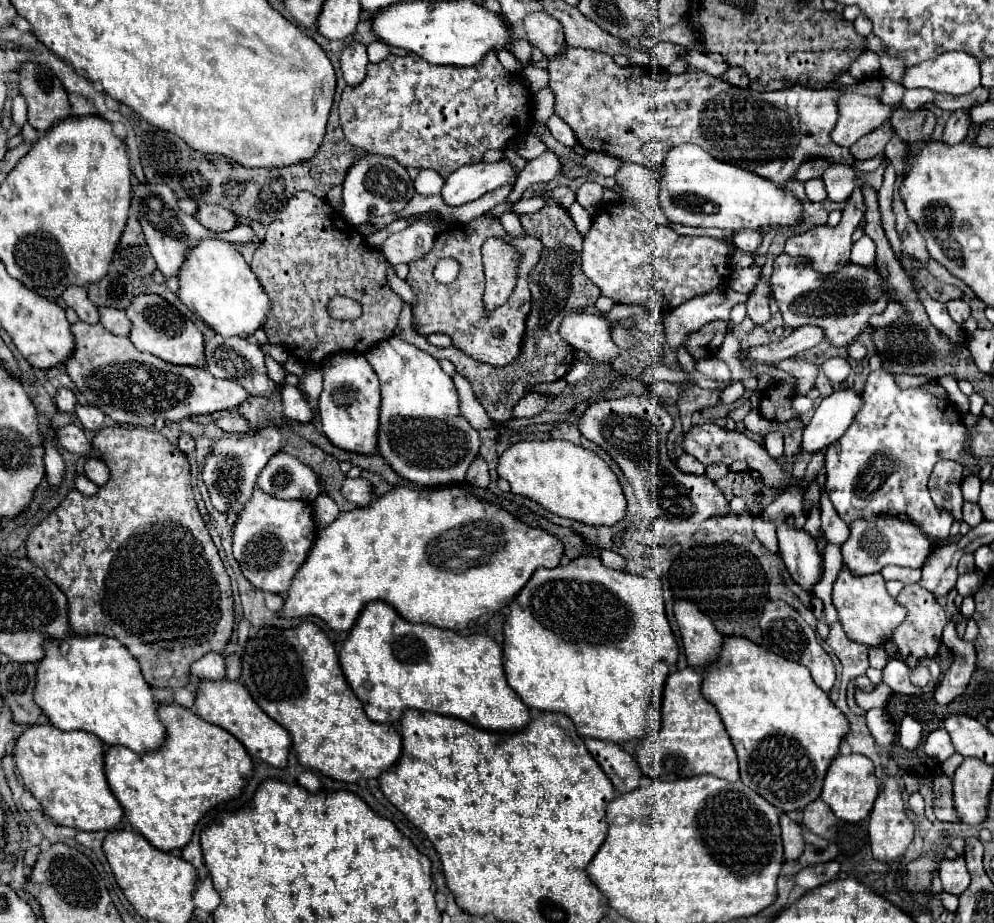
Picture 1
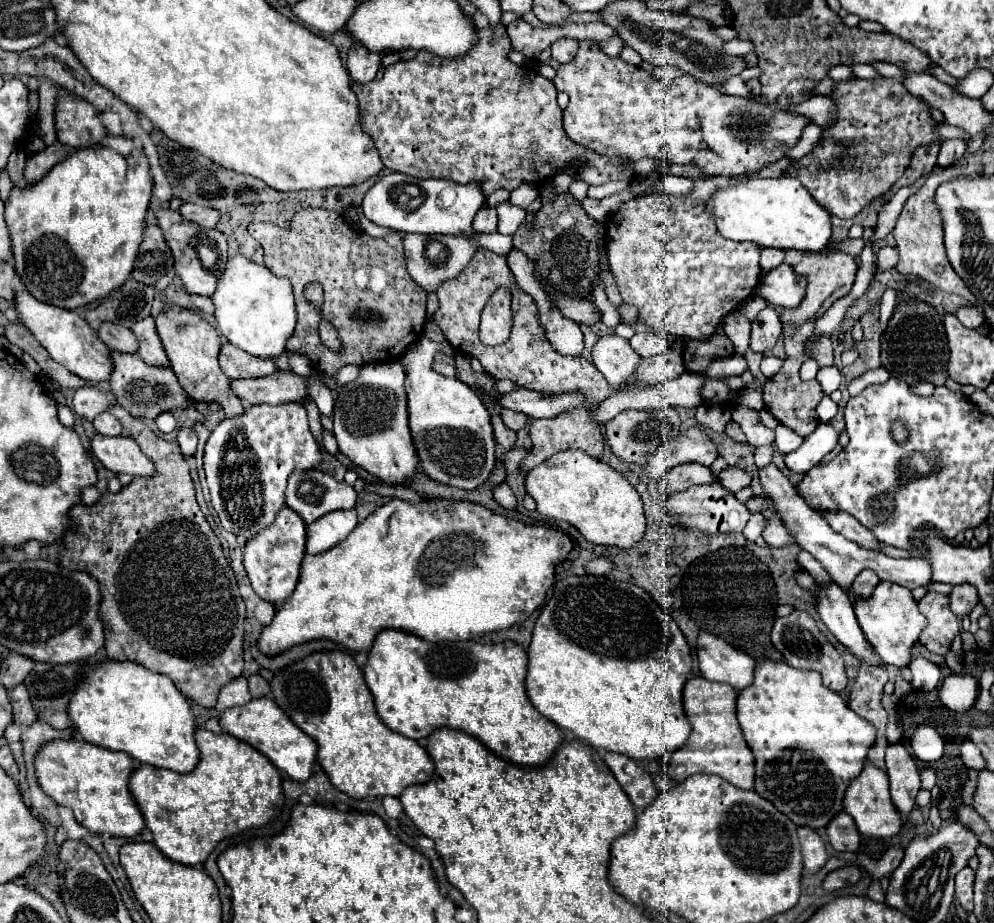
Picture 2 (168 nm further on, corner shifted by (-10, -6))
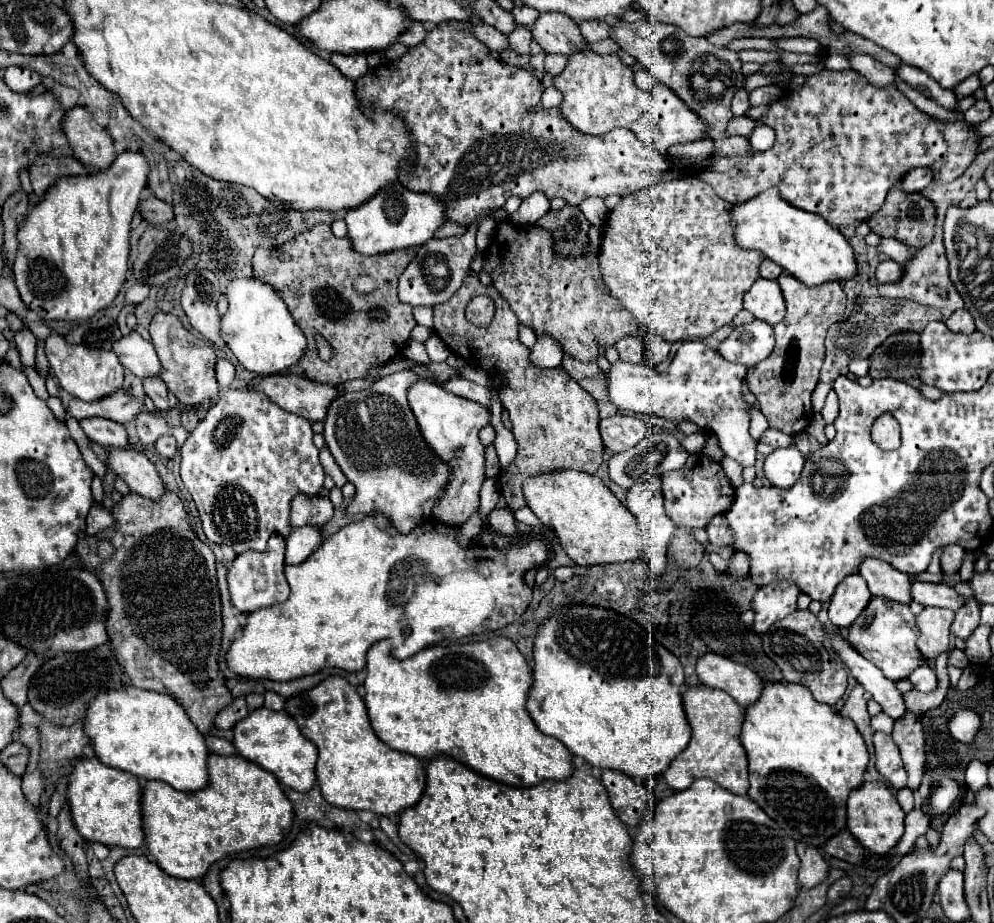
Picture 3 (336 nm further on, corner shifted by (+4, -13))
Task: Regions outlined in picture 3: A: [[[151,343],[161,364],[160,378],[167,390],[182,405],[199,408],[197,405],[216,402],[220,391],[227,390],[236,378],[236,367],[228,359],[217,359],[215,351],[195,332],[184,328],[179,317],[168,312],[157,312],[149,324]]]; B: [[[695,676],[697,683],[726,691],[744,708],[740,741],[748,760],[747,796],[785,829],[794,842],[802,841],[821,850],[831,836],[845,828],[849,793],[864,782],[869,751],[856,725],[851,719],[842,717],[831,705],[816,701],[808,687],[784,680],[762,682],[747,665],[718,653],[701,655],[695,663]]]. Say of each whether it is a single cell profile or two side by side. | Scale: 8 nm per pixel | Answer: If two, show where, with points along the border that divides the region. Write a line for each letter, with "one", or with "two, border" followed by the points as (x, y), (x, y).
A: two, border (217, 359), (214, 363), (214, 375), (220, 390)
B: two, border (763, 682), (757, 699), (745, 708)

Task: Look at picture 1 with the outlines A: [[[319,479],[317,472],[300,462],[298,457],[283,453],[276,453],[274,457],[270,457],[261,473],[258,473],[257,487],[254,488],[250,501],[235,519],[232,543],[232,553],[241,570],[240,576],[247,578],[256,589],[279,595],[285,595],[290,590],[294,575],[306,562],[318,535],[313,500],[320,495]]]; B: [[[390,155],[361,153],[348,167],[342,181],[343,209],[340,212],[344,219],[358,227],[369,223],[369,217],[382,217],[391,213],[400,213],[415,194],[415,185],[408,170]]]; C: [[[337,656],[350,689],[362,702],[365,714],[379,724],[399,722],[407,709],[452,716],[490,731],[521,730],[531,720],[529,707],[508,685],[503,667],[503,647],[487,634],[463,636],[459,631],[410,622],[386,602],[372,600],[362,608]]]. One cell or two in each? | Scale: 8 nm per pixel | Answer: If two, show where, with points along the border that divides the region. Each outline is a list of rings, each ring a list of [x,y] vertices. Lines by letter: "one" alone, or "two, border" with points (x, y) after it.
A: two, border (256, 487), (259, 487), (271, 496), (312, 501)
B: one
C: one

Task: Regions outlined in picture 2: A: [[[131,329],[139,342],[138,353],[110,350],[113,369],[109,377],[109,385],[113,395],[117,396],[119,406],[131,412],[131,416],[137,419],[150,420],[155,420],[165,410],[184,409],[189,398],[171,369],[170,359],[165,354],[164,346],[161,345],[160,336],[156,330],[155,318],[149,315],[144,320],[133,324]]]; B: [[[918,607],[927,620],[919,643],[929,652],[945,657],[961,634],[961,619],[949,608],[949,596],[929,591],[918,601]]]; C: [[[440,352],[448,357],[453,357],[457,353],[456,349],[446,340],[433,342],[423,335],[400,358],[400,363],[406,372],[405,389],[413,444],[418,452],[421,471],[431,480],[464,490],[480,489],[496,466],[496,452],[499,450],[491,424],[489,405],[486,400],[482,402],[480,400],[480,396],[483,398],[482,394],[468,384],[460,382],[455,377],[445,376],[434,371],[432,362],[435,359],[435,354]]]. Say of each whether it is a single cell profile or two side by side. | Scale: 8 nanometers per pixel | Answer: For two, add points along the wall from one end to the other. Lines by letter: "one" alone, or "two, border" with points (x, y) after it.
A: two, border (137, 353), (148, 364), (170, 368)
B: one
C: one

